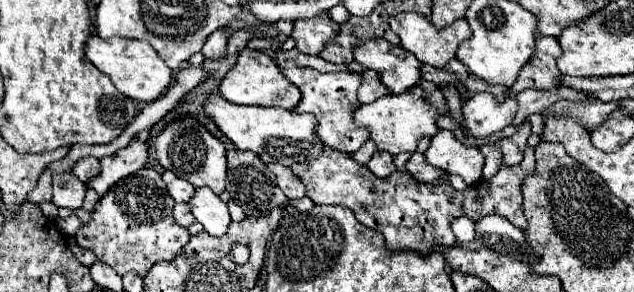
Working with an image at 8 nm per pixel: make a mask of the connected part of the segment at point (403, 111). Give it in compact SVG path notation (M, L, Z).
M413 87L413 91L405 91L399 95L385 95L369 105L359 105L355 111L355 123L359 127L367 127L371 131L371 139L377 141L379 151L389 151L391 155L397 153L415 153L417 143L423 137L433 137L439 133L437 119L445 113L433 105L427 97L421 97L421 87Z

